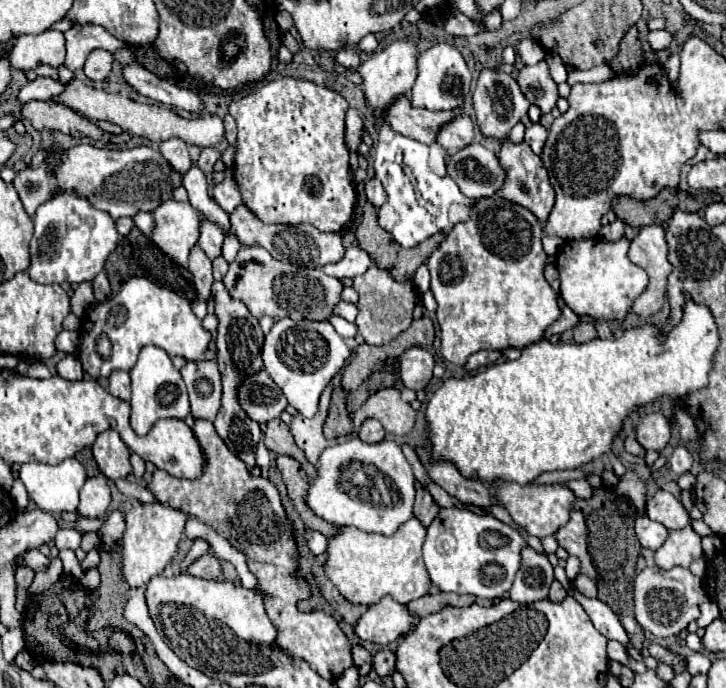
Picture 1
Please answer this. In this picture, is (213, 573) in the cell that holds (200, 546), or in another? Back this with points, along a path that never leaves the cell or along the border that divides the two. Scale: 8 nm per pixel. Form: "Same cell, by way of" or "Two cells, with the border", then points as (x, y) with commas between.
Two cells, with the border (186, 572), (188, 566), (190, 566), (190, 564), (192, 564), (194, 560), (197, 560), (200, 556), (209, 553)

